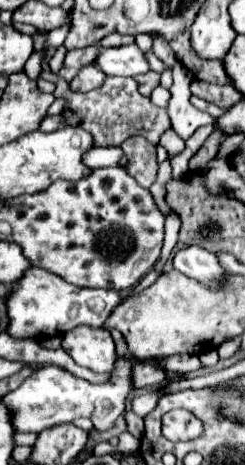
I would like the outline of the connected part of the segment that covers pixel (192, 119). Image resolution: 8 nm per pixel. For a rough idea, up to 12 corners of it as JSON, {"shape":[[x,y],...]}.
{"shape":[[180,62],[166,106],[172,128],[182,140],[196,128],[216,124],[190,104],[192,78]]}

